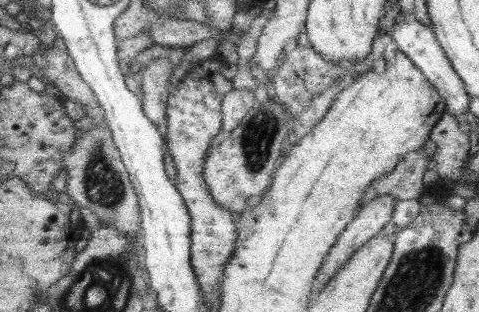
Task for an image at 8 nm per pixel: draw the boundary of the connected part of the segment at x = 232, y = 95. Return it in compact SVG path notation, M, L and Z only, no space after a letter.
M234 89L223 98L223 130L232 132L245 119L247 112L258 102L254 91Z

